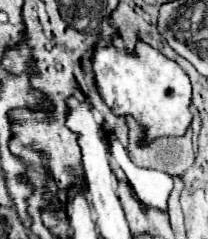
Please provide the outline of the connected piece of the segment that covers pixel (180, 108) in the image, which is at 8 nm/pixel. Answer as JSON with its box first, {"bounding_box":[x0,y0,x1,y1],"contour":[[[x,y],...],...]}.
{"bounding_box":[92,42,192,140],"contour":[[[138,42],[134,56],[118,52],[112,44],[102,44],[96,48],[92,64],[104,102],[114,114],[134,116],[146,128],[146,140],[158,136],[182,136],[186,132],[192,122],[192,86],[188,74],[174,60],[148,44]]]}

